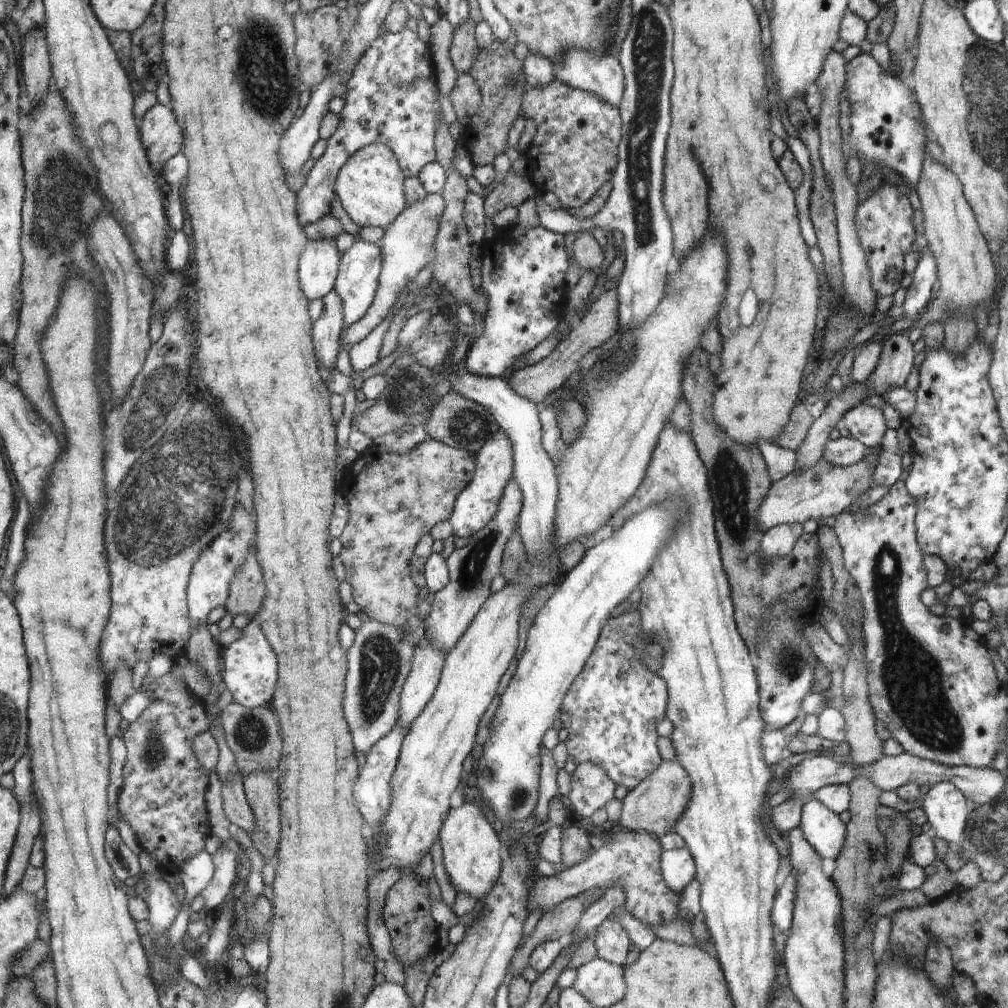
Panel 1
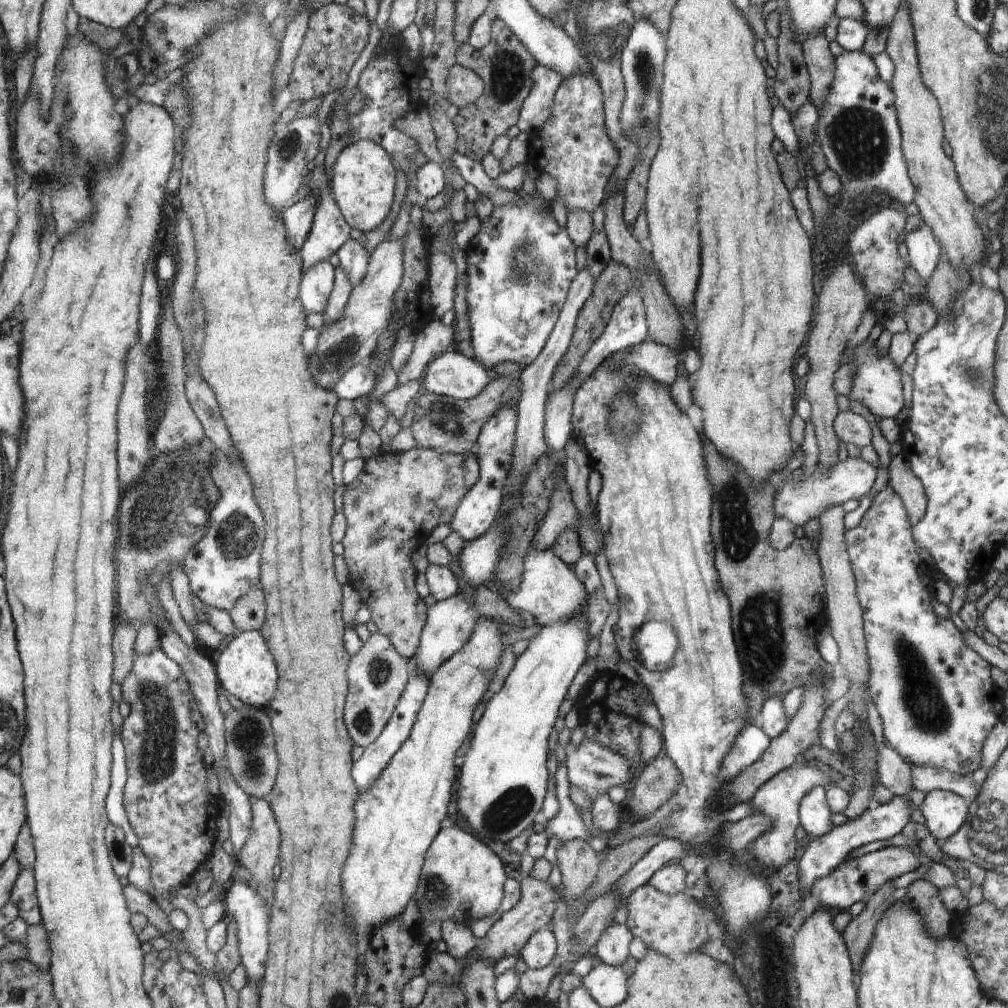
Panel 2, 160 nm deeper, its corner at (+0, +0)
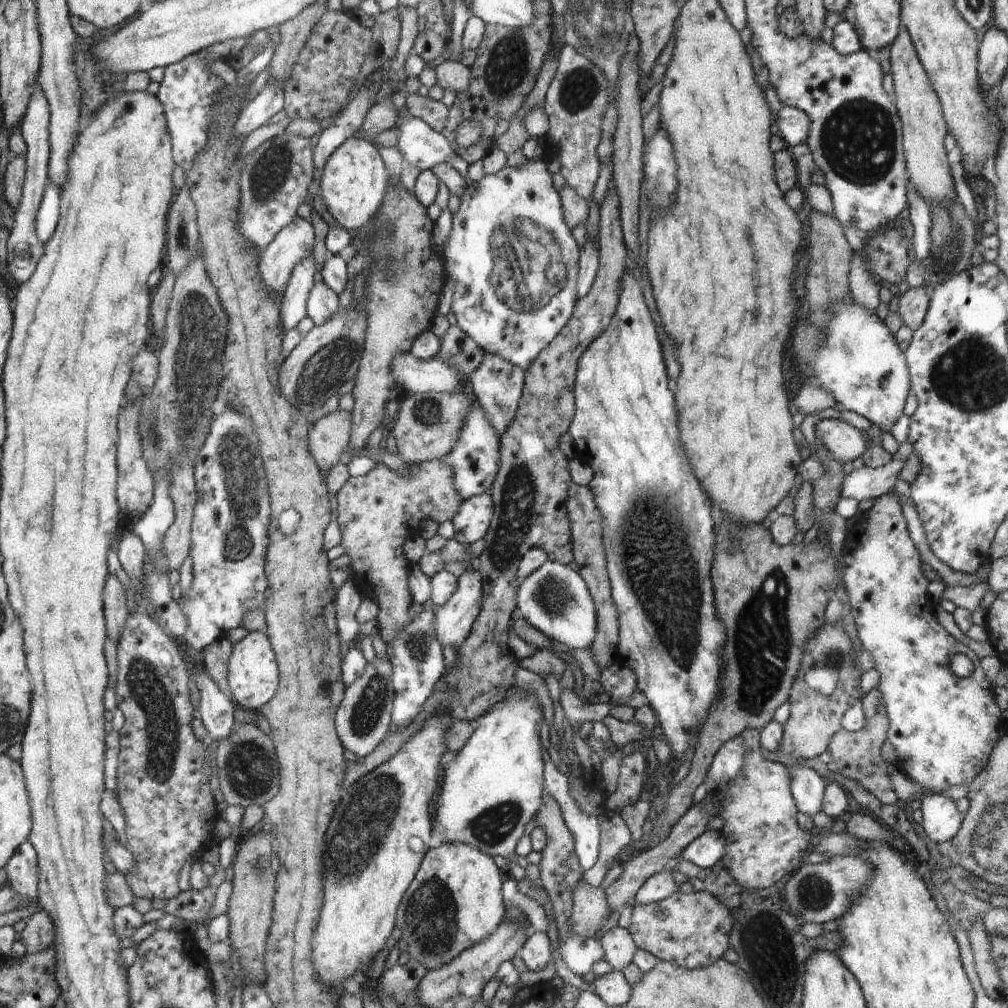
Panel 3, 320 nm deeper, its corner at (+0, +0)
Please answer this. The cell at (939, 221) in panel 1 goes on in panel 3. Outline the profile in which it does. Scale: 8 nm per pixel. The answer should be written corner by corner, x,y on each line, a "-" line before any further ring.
902,24
897,40
889,48
889,61
896,93
896,108
904,130
904,152
910,182
929,200
929,203
945,207
954,198
954,182
950,176
950,166
944,150
944,136
948,134
947,122
944,122
944,107
941,105
940,96
934,90
933,83
930,82
929,75
926,74
909,32

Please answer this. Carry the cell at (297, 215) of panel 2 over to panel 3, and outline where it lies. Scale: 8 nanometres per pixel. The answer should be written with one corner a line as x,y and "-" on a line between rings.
297,216
260,254
260,276
274,295
282,295
293,268
312,255
314,229
310,220

